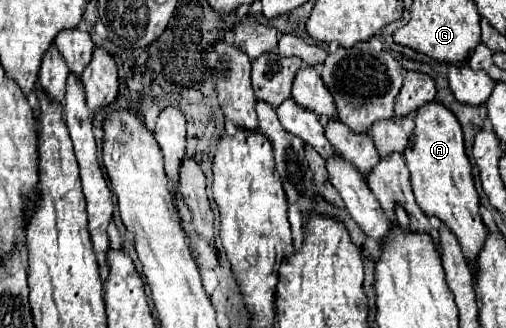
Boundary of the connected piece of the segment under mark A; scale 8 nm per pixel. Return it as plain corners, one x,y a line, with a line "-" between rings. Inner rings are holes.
431,101
417,111
413,139
405,149
405,163
411,173
411,185
419,207
427,217
437,217
453,231
465,259
475,265
477,251
485,245
487,229
479,215
479,195
473,183
471,163
465,155
461,125
447,107

